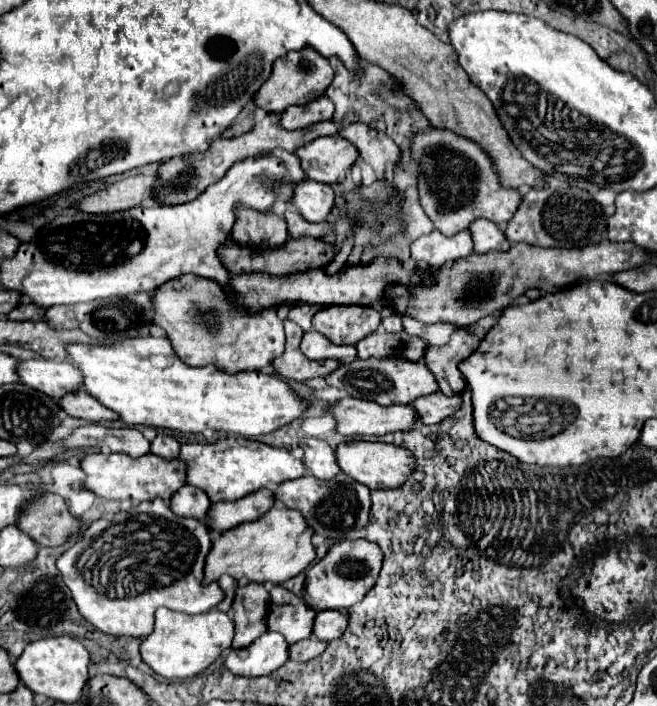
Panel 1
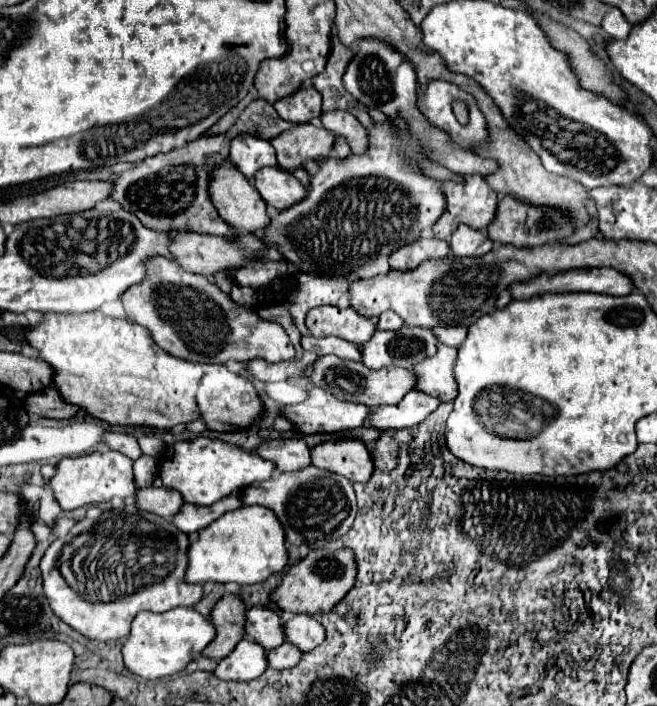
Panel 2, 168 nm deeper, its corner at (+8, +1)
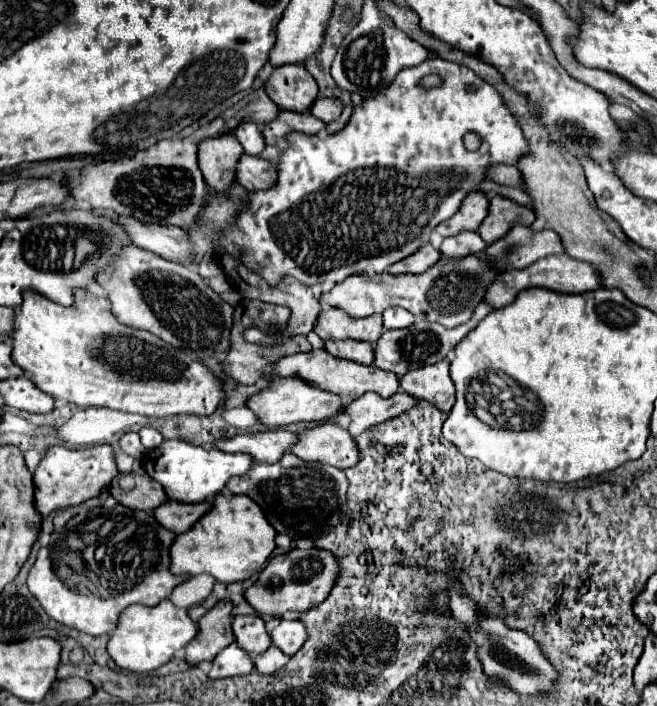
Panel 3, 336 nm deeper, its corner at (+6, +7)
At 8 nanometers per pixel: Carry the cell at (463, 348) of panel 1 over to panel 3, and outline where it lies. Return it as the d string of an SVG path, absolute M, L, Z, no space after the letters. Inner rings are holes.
M449 359L405 373L401 379L401 391L417 399L425 399L443 413L449 413L455 403L455 387L449 377Z

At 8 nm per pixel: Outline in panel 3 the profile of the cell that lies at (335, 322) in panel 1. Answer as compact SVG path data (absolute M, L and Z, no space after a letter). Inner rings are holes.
M339 309L321 311L317 325L313 329L323 341L327 339L355 339L355 341L379 341L383 333L381 315L371 315L367 319L353 319Z

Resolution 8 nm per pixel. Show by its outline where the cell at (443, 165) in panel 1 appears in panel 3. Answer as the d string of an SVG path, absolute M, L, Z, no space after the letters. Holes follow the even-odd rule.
M471 193L463 201L461 209L451 219L437 225L435 231L441 237L453 237L461 231L477 231L477 227L487 215L487 207L489 207L489 199L483 193Z

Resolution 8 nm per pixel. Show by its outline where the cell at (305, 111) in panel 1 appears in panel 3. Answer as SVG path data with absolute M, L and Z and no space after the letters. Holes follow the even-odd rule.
M303 65L273 67L273 73L265 81L265 91L281 109L305 113L317 99L317 85L311 73Z

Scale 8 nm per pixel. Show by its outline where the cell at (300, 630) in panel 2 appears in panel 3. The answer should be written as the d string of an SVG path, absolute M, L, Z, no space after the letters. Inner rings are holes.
M281 619L279 625L271 633L273 645L279 647L287 655L297 653L297 649L305 643L305 639L307 639L307 631L305 631L305 627L303 627L301 621Z

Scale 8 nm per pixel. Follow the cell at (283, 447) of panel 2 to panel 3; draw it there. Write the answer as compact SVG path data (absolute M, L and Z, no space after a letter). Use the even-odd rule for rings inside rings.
M269 429L259 433L235 435L231 439L215 441L219 451L237 451L253 457L255 463L275 463L289 451L289 447L297 443L297 435L285 429Z

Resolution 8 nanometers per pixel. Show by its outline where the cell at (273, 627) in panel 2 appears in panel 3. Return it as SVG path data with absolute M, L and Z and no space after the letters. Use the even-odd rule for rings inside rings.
M239 615L233 619L235 643L247 653L263 653L271 645L271 637L265 631L265 623L259 615Z

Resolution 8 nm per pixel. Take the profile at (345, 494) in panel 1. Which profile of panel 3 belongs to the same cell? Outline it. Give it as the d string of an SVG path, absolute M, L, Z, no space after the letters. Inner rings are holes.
M285 453L275 465L253 465L245 475L227 481L225 487L231 493L251 497L263 509L267 521L277 533L287 533L293 539L313 539L325 535L341 521L347 505L347 485L349 483L343 471Z

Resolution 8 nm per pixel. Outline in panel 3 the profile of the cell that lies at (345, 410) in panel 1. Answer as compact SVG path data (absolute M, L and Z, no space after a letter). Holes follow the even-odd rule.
M275 377L269 381L269 385L263 391L249 395L247 407L257 415L257 419L265 427L275 429L275 427L283 427L283 425L291 425L291 423L299 423L299 421L315 421L315 423L325 421L325 419L337 415L343 409L343 403L337 395L315 389L313 385L309 385L301 379L297 381L295 377L287 377L287 379ZM265 421L285 421L285 423L265 423ZM287 421L291 421L291 423L287 423Z

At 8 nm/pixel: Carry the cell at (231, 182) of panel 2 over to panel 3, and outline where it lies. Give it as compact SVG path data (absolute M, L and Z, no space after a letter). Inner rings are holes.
M223 133L199 143L197 163L205 177L205 183L219 193L227 191L229 185L235 183L233 171L241 155L243 147L233 133Z

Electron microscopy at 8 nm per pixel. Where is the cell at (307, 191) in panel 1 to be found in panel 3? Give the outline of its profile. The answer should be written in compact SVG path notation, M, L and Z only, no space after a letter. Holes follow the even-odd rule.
M247 153L243 159L239 159L239 165L235 169L235 181L247 191L269 189L275 185L275 179L275 167L269 161L261 157L251 157Z

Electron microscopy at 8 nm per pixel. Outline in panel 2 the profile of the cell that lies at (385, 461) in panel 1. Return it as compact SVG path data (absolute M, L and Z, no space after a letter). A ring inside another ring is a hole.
M359 439L325 441L311 451L311 463L343 475L353 483L367 483L373 475L373 455Z

